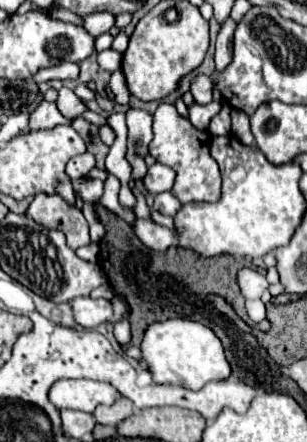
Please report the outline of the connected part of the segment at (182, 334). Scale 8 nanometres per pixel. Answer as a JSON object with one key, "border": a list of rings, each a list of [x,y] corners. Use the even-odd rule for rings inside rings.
{"border":[[[169,319],[153,323],[141,343],[143,361],[147,361],[155,383],[181,385],[189,391],[199,391],[209,381],[223,381],[231,375],[231,365],[219,337],[205,325],[191,319]]]}

